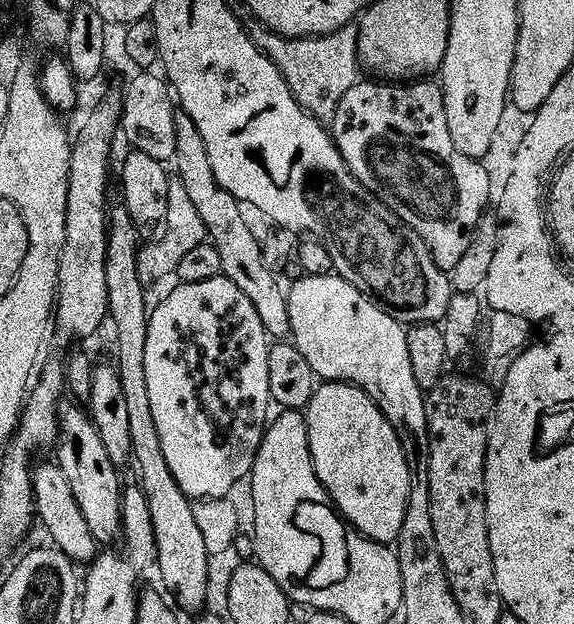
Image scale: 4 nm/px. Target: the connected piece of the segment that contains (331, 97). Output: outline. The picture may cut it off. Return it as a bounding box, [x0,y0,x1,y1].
[244,18,359,120]

